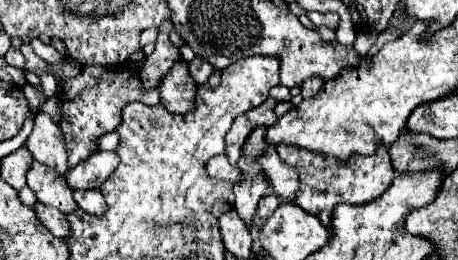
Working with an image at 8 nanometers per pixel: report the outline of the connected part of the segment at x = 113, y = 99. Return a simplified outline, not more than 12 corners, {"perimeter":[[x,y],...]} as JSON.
{"perimeter":[[28,44],[22,72],[52,74],[68,170],[114,132],[134,100],[160,102],[126,64],[56,76]]}

